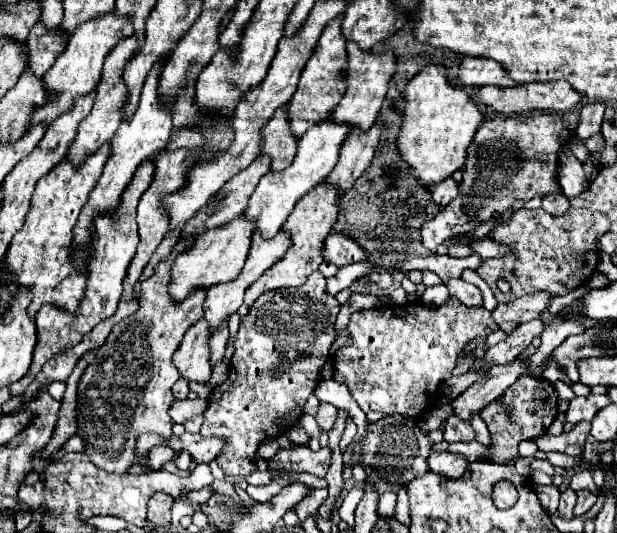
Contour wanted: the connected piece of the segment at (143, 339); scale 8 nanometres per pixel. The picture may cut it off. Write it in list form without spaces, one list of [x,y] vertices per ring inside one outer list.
[[[192,239],[178,241],[172,255],[156,265],[154,275],[142,283],[138,311],[114,325],[106,343],[98,349],[96,361],[80,379],[76,435],[88,443],[86,455],[100,469],[102,465],[118,465],[118,473],[128,473],[134,463],[140,463],[148,471],[158,471],[174,457],[174,451],[160,443],[140,459],[136,455],[136,439],[140,433],[172,437],[174,423],[168,411],[174,403],[172,385],[180,379],[172,363],[172,353],[178,349],[184,333],[202,317],[206,297],[206,291],[196,291],[182,303],[174,303],[168,295],[172,261],[190,245]]]

